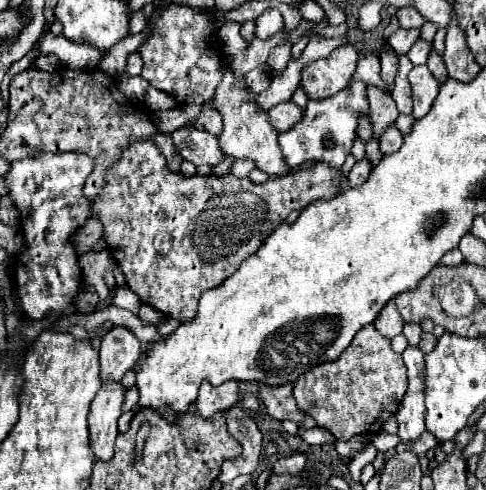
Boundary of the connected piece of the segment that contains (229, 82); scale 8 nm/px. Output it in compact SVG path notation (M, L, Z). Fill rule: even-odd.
M228 57L222 59L222 81L216 87L216 93L212 97L218 113L224 119L224 129L218 137L218 145L226 155L232 155L236 159L252 159L256 161L256 167L262 169L268 175L284 175L290 171L290 167L284 163L282 153L278 149L278 131L274 131L274 127L270 125L268 113L264 109L260 109L260 105L256 103L256 95L250 93L246 79L244 77L236 77Z

